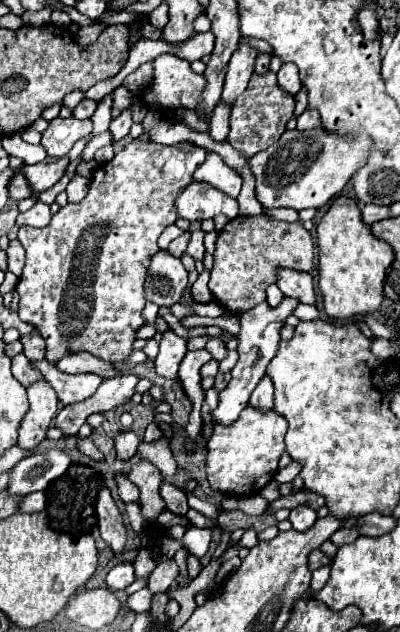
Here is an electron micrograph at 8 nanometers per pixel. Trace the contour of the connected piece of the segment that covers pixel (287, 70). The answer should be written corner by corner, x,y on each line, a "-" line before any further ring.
283,64
277,72
277,80
279,80
279,86
283,90
287,90
289,94
297,94
299,88
301,88
301,82
299,82
299,74
297,74
297,66
295,64

